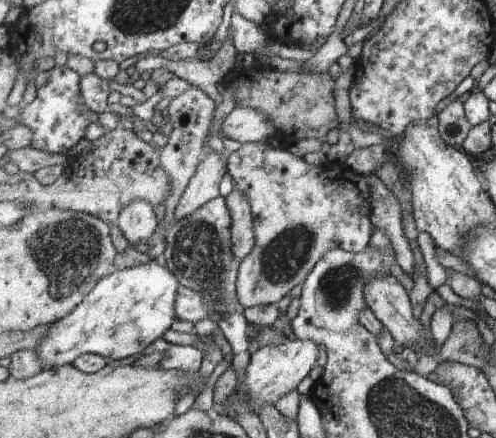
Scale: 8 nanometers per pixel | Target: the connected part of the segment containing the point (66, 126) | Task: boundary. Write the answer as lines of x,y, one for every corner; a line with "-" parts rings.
66,64
52,68
46,83
39,87
36,98
22,113
22,121
33,132
31,146
51,155
68,153
85,139
88,125
94,119
94,112
88,107
87,113
84,113
85,104
81,74
69,69

